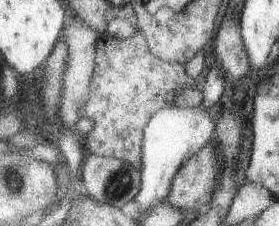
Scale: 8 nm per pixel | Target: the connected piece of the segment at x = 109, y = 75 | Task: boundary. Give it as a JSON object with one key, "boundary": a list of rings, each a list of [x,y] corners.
{"boundary":[[[141,30],[126,40],[108,34],[101,36],[97,42],[89,97],[80,108],[81,116],[93,121],[93,129],[87,134],[86,153],[114,157],[142,170],[143,142],[149,120],[159,110],[174,107],[184,89],[198,87],[198,82],[188,76],[184,65],[158,58],[150,50]]]}

